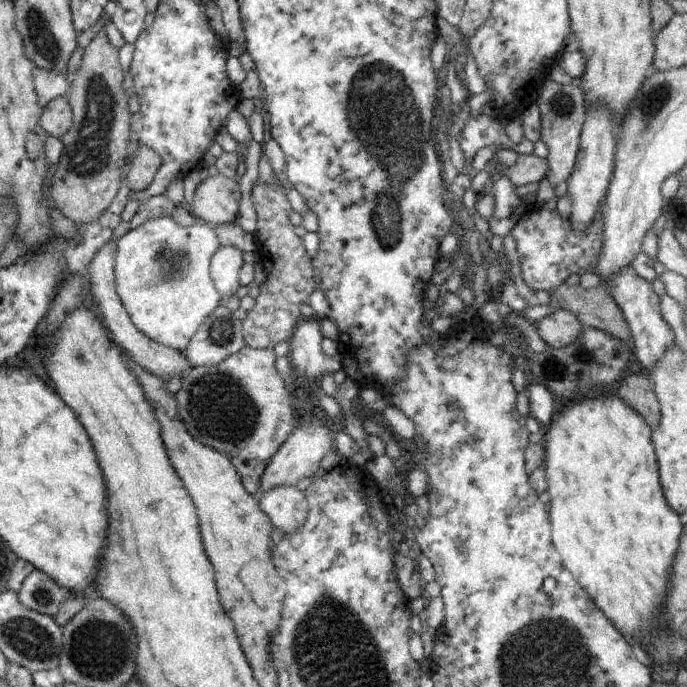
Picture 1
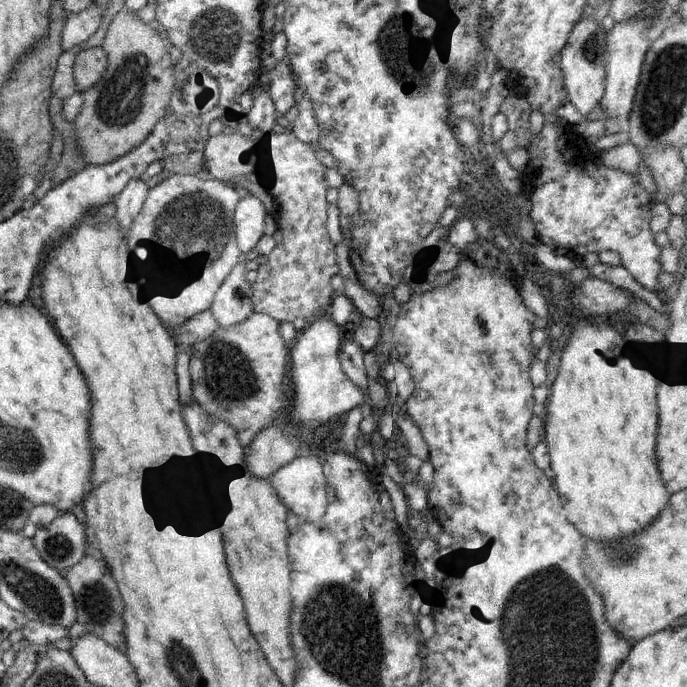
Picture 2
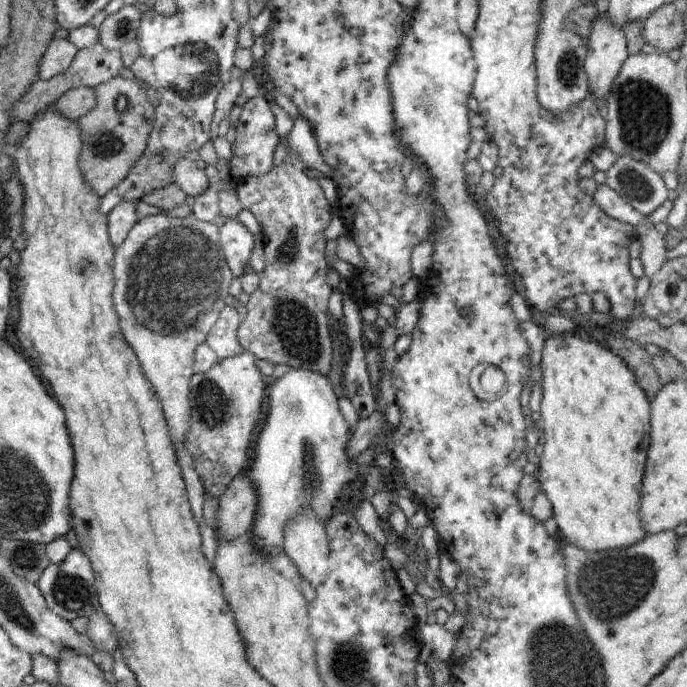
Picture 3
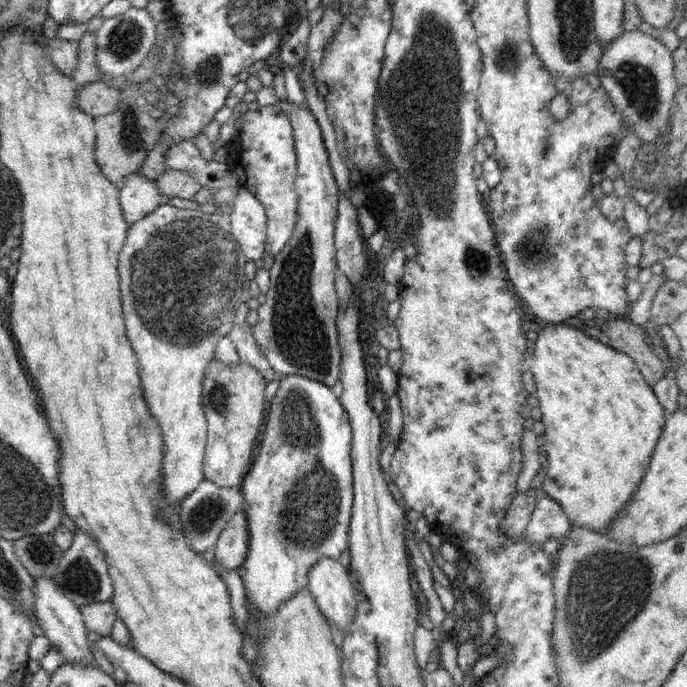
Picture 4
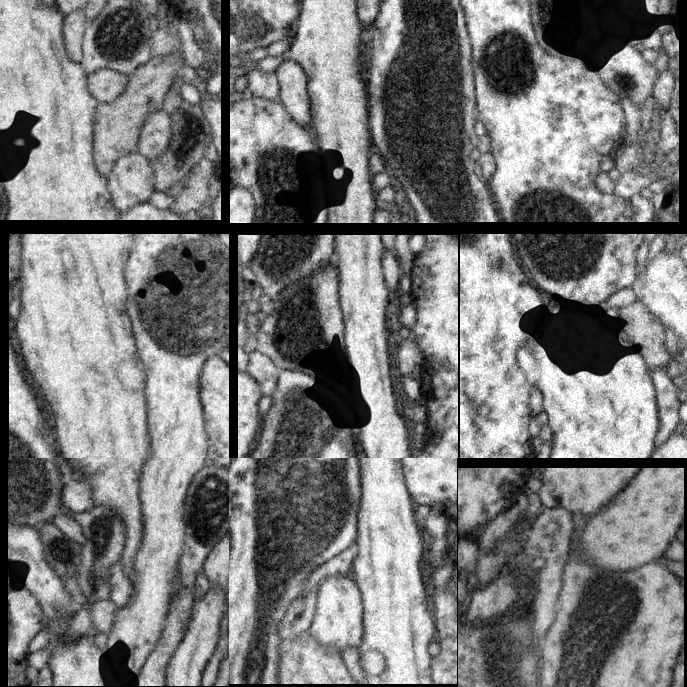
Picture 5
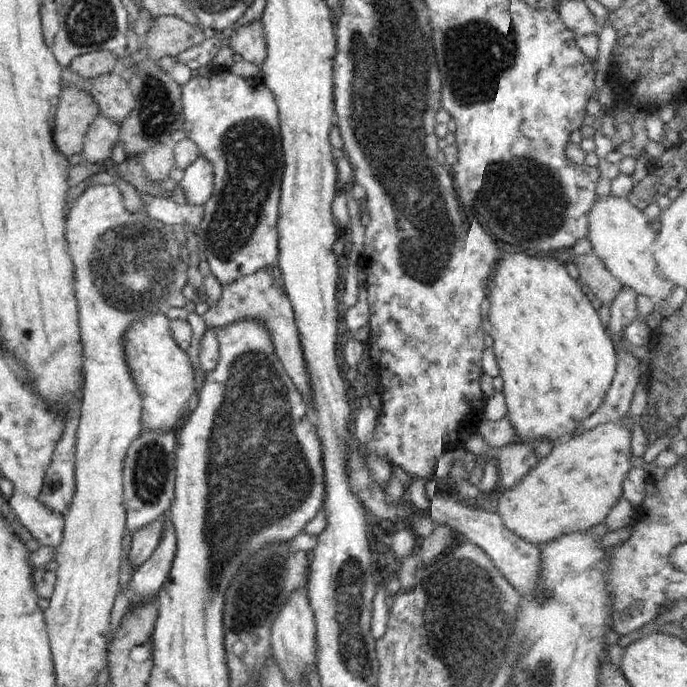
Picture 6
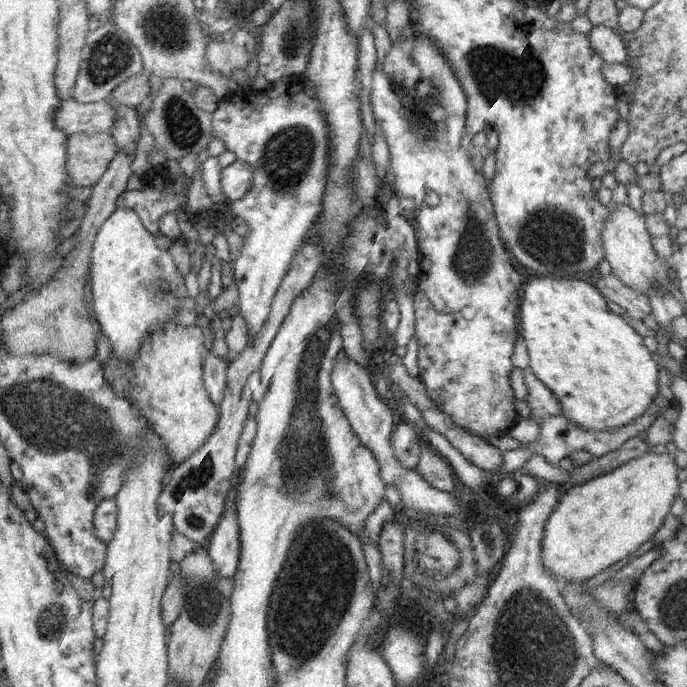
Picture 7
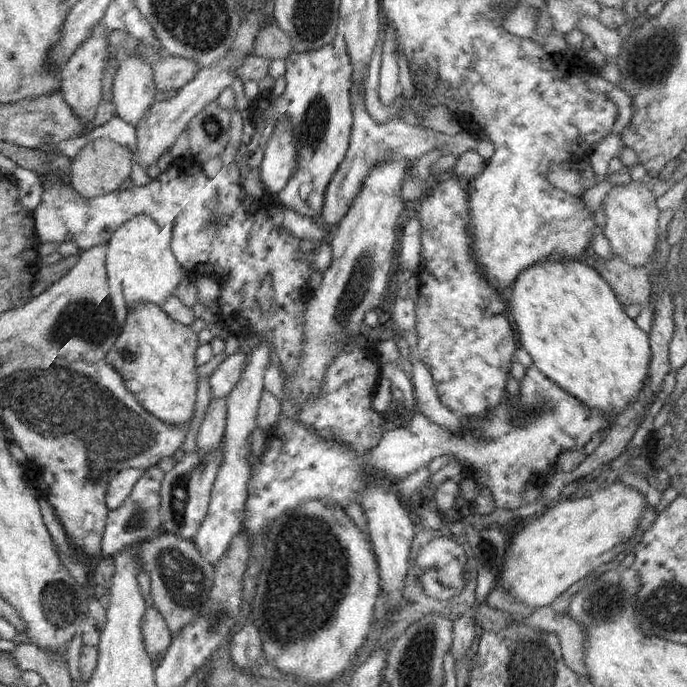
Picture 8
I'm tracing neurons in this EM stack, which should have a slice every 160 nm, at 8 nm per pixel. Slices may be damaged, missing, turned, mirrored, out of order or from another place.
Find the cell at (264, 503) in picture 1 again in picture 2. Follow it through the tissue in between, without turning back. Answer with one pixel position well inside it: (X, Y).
(301, 486)

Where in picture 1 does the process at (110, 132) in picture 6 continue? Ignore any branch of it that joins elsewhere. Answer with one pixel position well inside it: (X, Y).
(163, 362)

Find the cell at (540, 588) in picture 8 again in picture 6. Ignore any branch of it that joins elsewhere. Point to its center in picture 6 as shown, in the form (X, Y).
(576, 488)

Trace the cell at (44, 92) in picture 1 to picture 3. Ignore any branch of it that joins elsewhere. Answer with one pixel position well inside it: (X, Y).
(60, 55)

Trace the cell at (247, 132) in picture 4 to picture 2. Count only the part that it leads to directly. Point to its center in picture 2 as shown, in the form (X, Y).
(283, 90)

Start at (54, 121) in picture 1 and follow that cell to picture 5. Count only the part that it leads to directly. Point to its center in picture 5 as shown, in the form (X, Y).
(107, 86)

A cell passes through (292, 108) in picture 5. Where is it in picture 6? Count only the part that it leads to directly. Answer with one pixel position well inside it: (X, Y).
(250, 41)

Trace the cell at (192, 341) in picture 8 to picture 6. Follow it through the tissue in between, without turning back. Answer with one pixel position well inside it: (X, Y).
(162, 373)

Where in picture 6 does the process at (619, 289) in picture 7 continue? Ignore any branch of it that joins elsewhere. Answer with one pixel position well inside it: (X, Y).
(606, 287)

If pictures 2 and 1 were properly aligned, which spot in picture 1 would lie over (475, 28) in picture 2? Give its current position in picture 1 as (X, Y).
(446, 72)

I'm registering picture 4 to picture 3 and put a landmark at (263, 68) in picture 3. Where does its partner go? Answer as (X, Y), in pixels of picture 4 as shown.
(273, 71)

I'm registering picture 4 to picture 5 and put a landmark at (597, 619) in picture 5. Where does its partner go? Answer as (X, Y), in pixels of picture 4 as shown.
(598, 609)

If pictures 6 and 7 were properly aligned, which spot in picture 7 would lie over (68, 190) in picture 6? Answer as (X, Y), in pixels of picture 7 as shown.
(96, 216)

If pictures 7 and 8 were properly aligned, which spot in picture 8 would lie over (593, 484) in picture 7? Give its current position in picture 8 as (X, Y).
(587, 496)

